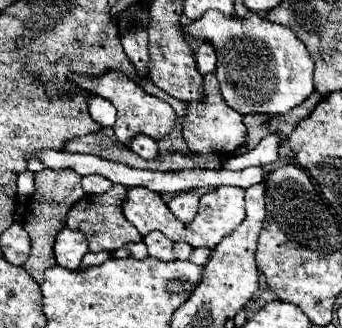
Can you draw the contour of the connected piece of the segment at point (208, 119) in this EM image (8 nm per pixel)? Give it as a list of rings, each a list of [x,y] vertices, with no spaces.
[[[214,73],[204,77],[204,101],[188,103],[188,113],[182,125],[188,149],[194,153],[210,153],[214,149],[220,153],[232,153],[246,139],[246,127],[242,125],[242,115],[226,105],[226,101],[220,95],[218,79]]]

